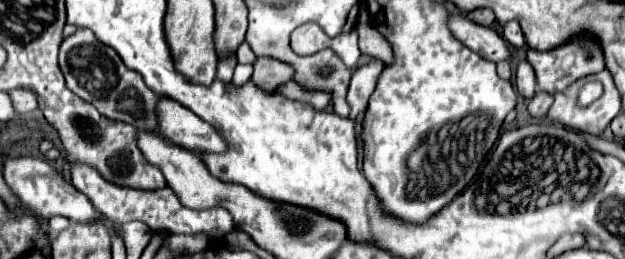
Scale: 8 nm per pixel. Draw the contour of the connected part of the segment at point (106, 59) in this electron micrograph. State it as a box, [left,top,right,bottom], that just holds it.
[59,28,157,130]

